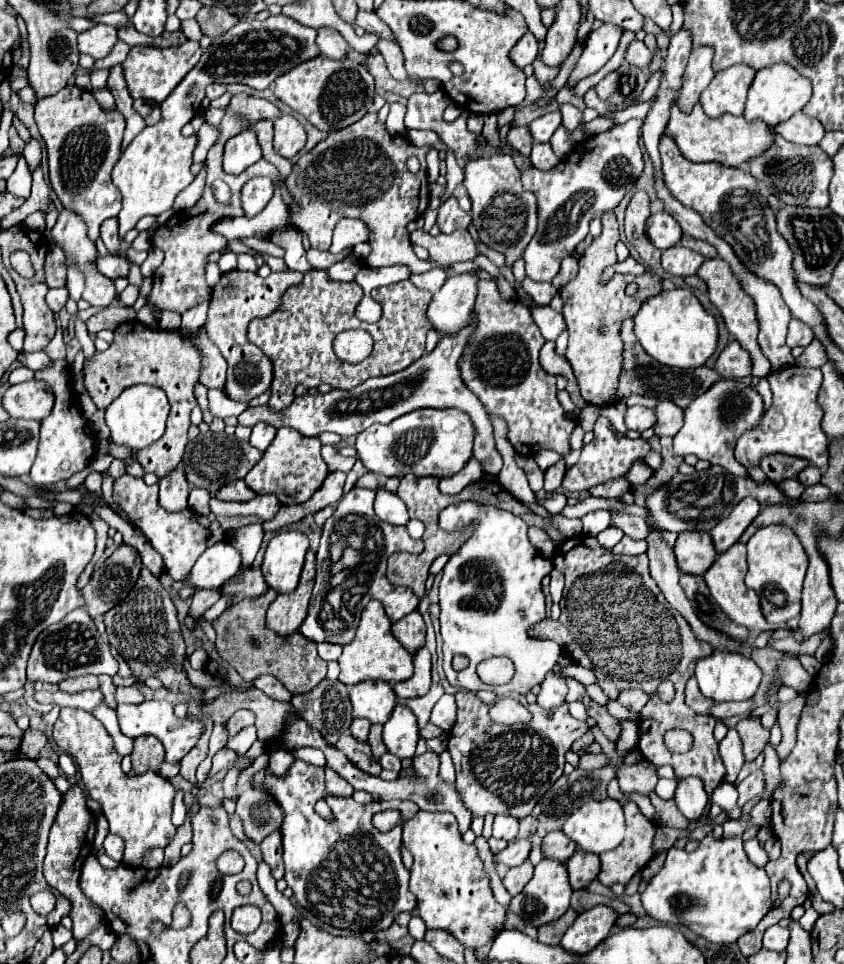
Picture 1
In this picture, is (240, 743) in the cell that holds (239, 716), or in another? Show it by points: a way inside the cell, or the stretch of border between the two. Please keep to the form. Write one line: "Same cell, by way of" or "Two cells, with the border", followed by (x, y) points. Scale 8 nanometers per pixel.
Two cells, with the border (229, 738), (233, 738), (245, 727), (255, 725)

